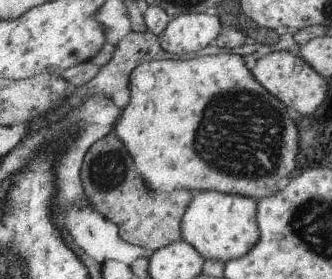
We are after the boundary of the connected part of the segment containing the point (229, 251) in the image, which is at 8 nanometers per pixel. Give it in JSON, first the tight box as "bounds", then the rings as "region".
{"bounds":[181,190,259,263],"region":[[[212,190],[195,193],[181,217],[181,239],[205,259],[226,263],[242,257],[259,240],[255,211],[254,198]]]}

